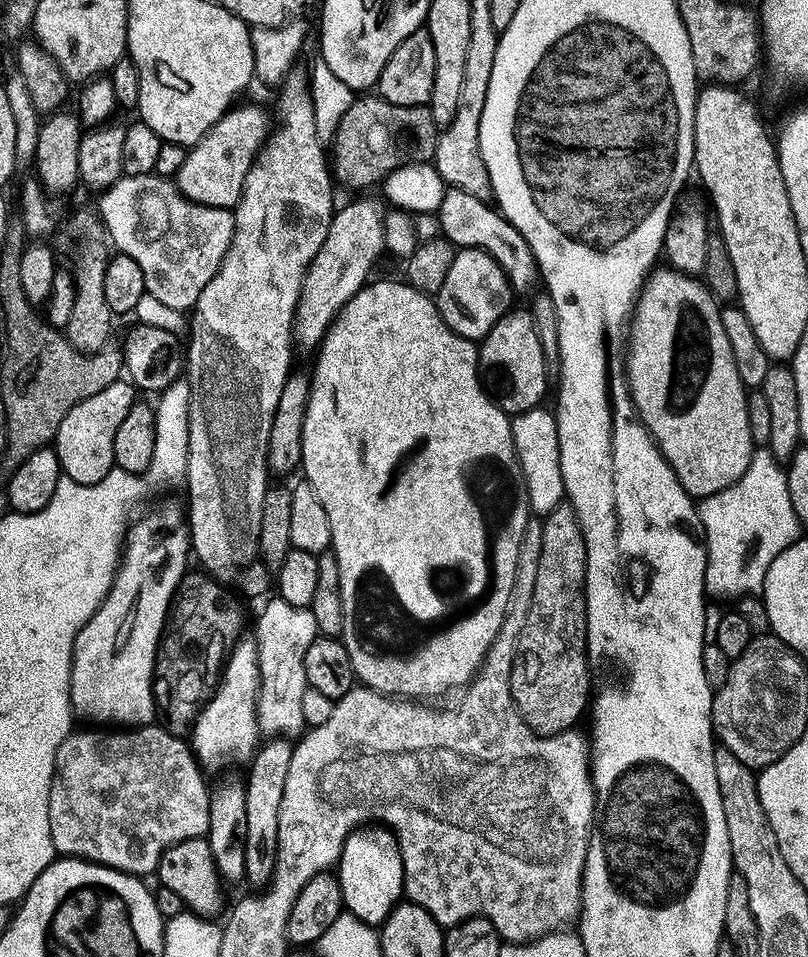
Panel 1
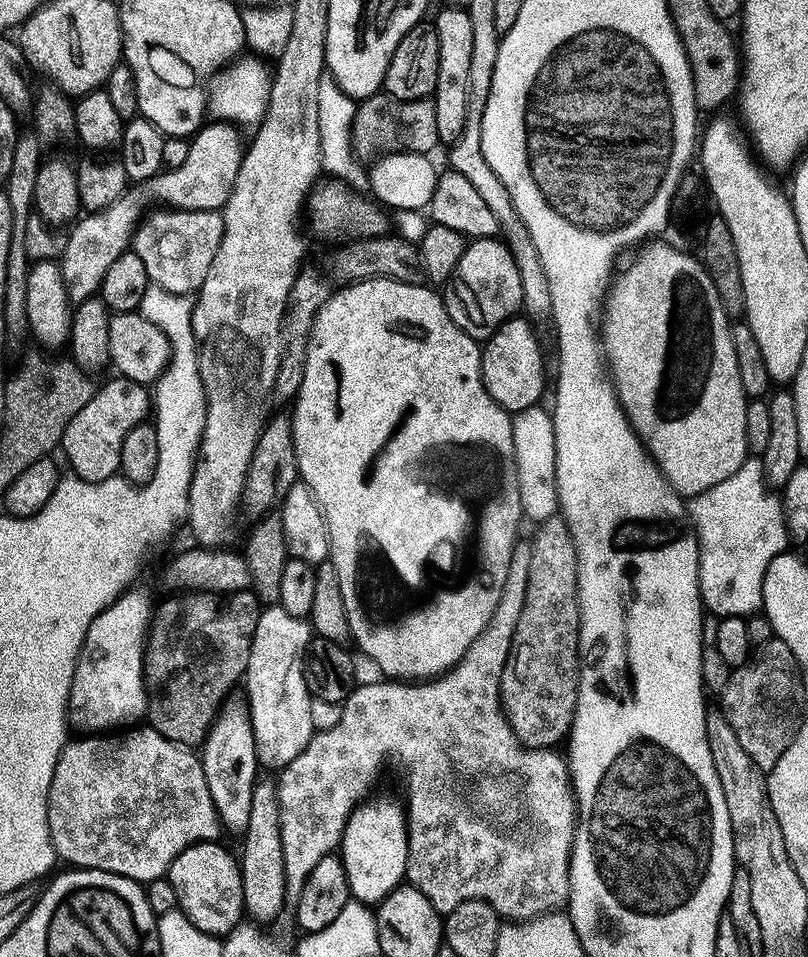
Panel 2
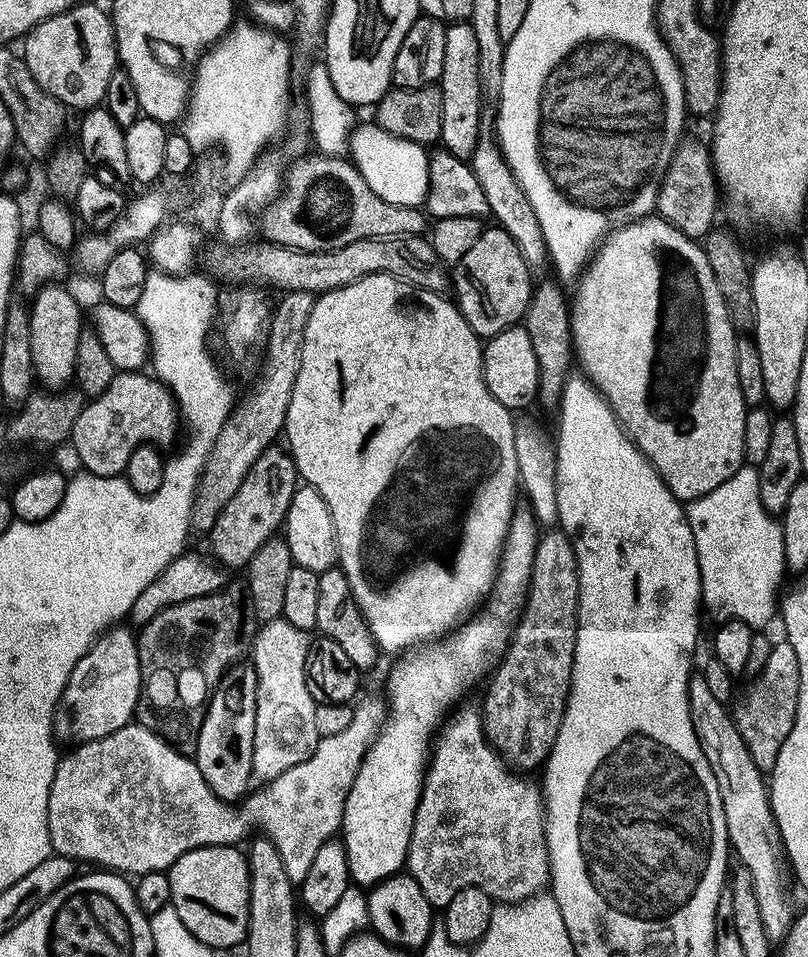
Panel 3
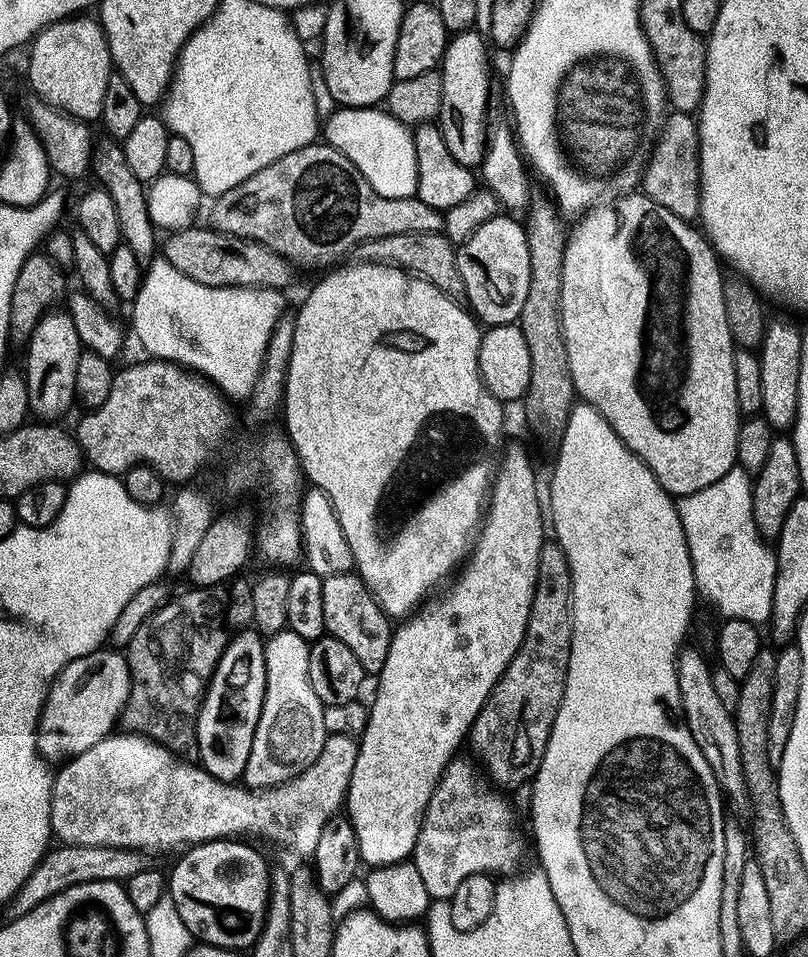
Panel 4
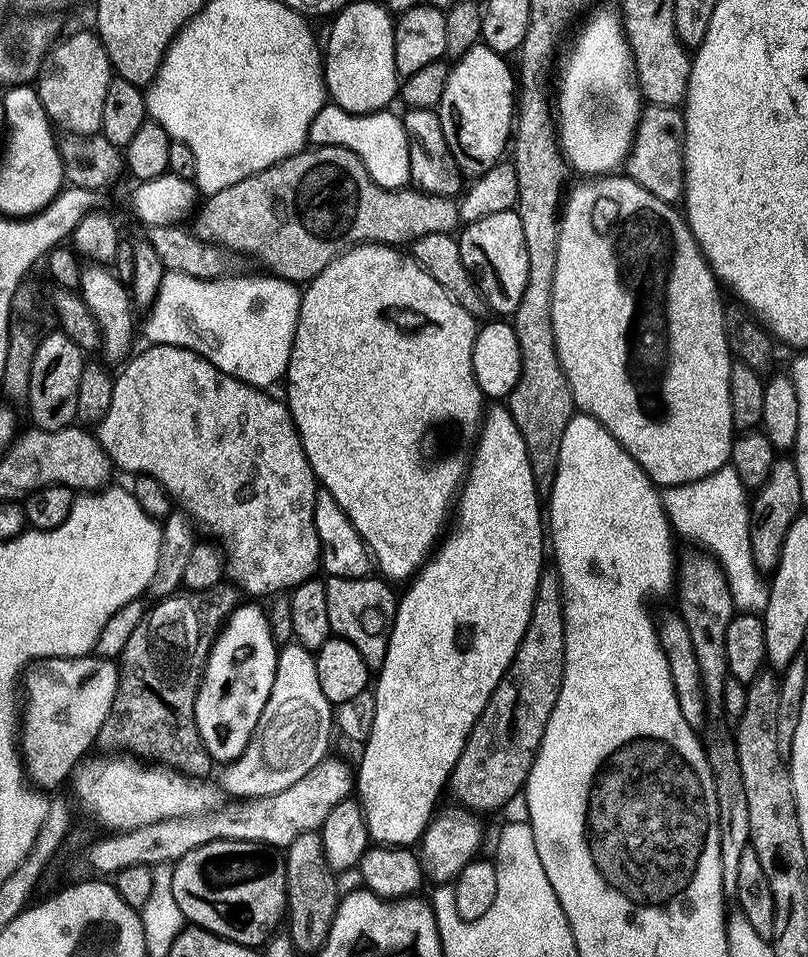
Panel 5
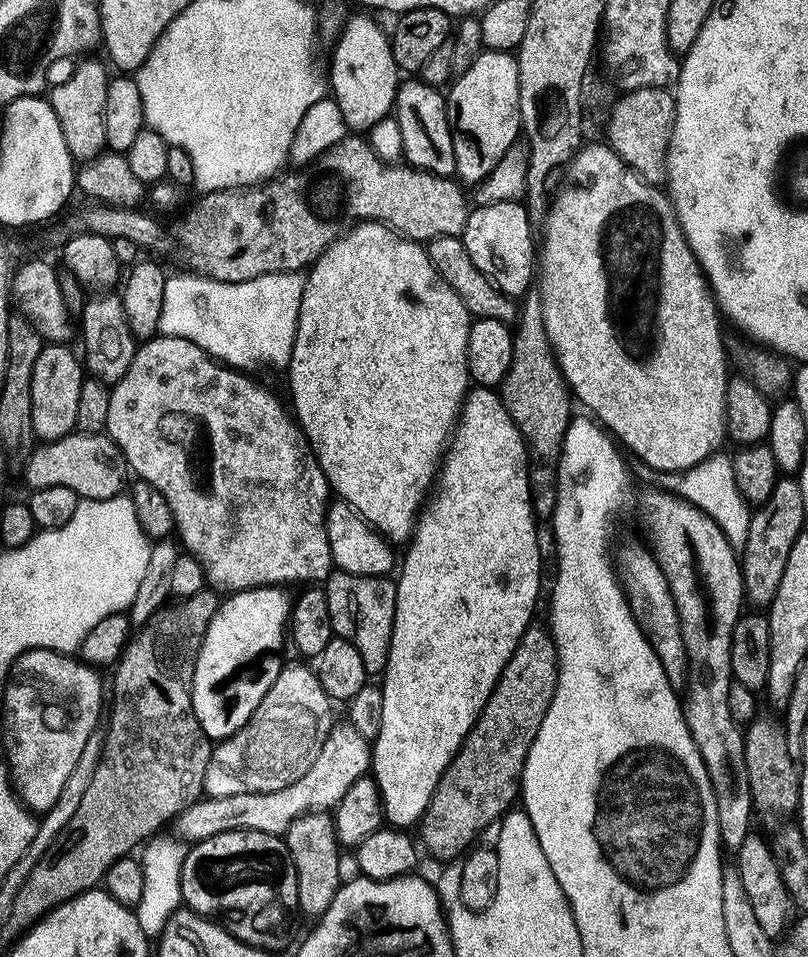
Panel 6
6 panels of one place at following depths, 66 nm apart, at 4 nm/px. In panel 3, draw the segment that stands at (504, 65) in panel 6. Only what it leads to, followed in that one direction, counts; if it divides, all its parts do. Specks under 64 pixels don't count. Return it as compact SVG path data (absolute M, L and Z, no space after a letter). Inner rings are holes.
M452 22L446 27L446 62L442 62L442 74L438 81L442 90L443 147L461 158L471 157L480 137L480 79L478 78L478 38L471 23Z

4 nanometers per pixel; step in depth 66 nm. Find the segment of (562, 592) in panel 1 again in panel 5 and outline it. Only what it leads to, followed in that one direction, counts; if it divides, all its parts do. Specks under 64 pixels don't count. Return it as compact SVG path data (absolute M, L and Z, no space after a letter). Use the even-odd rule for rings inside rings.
M545 570L540 574L540 585L536 587L536 597L532 607L532 617L526 626L526 634L490 702L482 710L478 722L466 738L466 746L458 758L450 777L450 792L456 795L455 803L468 809L473 814L485 814L508 804L524 791L524 783L532 769L546 722L558 702L558 690L564 677L564 599L560 593L560 577L555 571Z

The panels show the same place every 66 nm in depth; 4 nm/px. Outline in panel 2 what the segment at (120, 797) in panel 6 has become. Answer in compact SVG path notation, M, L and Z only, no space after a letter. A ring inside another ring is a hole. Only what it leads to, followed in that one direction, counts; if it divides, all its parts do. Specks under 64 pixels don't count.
M184 592L172 594L164 605L155 609L144 646L144 687L150 693L146 709L147 723L181 748L189 750L203 745L228 691L248 670L250 646L262 605L255 592Z

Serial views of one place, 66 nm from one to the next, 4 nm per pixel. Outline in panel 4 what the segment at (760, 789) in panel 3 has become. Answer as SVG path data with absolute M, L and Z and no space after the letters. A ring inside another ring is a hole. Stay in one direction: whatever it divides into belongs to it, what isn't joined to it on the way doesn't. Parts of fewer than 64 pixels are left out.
M681 647L680 656L676 659L678 670L678 694L682 722L690 730L690 738L698 742L698 750L710 762L714 778L720 784L720 791L729 801L736 804L749 803L748 787L742 770L742 750L738 744L738 730L733 709L722 706L722 701L714 691L713 665L696 648Z

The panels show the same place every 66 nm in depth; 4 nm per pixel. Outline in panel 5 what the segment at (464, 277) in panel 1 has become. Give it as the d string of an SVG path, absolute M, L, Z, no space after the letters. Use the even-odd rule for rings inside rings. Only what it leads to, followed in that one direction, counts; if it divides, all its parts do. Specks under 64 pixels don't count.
M515 210L487 214L481 220L465 223L458 239L462 262L466 262L466 270L470 270L489 309L501 317L511 317L518 310L518 302L522 302L530 274L530 258L526 256L526 237L522 234L520 216Z

